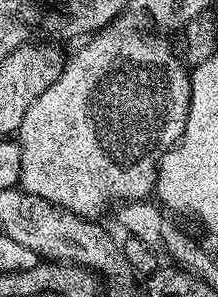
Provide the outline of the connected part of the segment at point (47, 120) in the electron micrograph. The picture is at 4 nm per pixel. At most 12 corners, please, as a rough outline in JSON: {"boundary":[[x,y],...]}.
{"boundary":[[109,26],[26,110],[19,187],[100,218],[155,193],[192,78]]}

